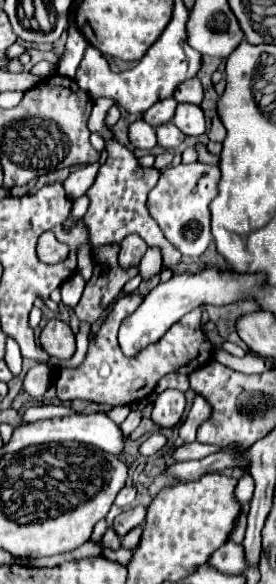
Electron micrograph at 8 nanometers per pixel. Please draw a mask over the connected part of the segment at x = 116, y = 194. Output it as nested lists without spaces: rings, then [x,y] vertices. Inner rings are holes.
[[[98,98],[94,102],[92,116],[88,120],[90,132],[100,134],[102,138],[110,138],[108,160],[98,170],[96,182],[86,192],[86,196],[90,198],[90,208],[88,208],[86,216],[84,216],[84,222],[86,222],[88,232],[90,232],[90,242],[92,244],[112,244],[112,242],[120,242],[130,232],[138,232],[138,236],[142,236],[148,246],[158,246],[162,250],[164,268],[174,268],[180,262],[180,252],[166,240],[166,236],[162,234],[160,226],[150,216],[148,206],[146,206],[148,192],[156,186],[156,182],[160,178],[160,172],[156,168],[144,168],[144,166],[140,166],[138,160],[136,160],[136,156],[114,138],[112,128],[106,124],[106,114],[108,114],[108,110],[112,106],[114,106],[114,100],[110,100],[110,98]]]

